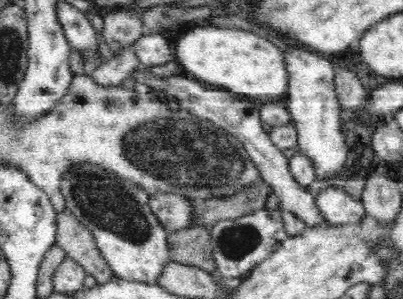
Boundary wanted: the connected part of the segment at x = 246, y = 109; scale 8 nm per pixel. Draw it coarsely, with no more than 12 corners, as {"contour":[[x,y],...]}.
{"contour":[[184,74],[129,79],[239,139],[282,209],[331,225],[295,181],[288,153],[263,131],[261,103]]}

